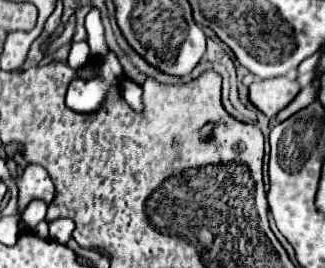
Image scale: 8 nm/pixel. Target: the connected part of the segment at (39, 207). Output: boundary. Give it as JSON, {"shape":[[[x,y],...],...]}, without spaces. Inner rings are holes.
{"shape":[[[31,204],[27,210],[25,210],[25,222],[35,228],[39,222],[45,220],[45,214],[47,214],[47,206],[45,204]]]}

